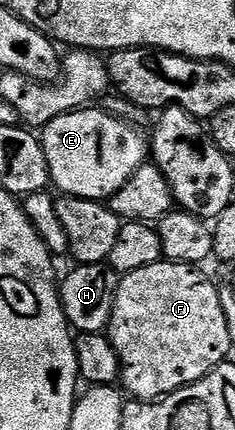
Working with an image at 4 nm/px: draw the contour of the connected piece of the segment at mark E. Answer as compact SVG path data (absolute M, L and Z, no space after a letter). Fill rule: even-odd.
M101 107L64 113L40 130L43 155L47 155L49 179L54 190L66 197L104 202L129 182L131 175L147 161L147 137L128 121L112 117ZM97 108L97 109L93 109Z

